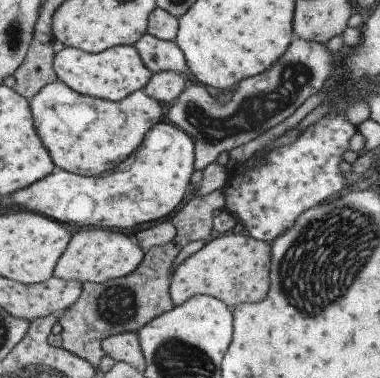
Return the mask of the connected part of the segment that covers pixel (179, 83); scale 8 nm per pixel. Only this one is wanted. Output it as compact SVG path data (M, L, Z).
M163 70L150 74L142 90L157 101L169 103L183 91L186 83L184 75L171 70Z

